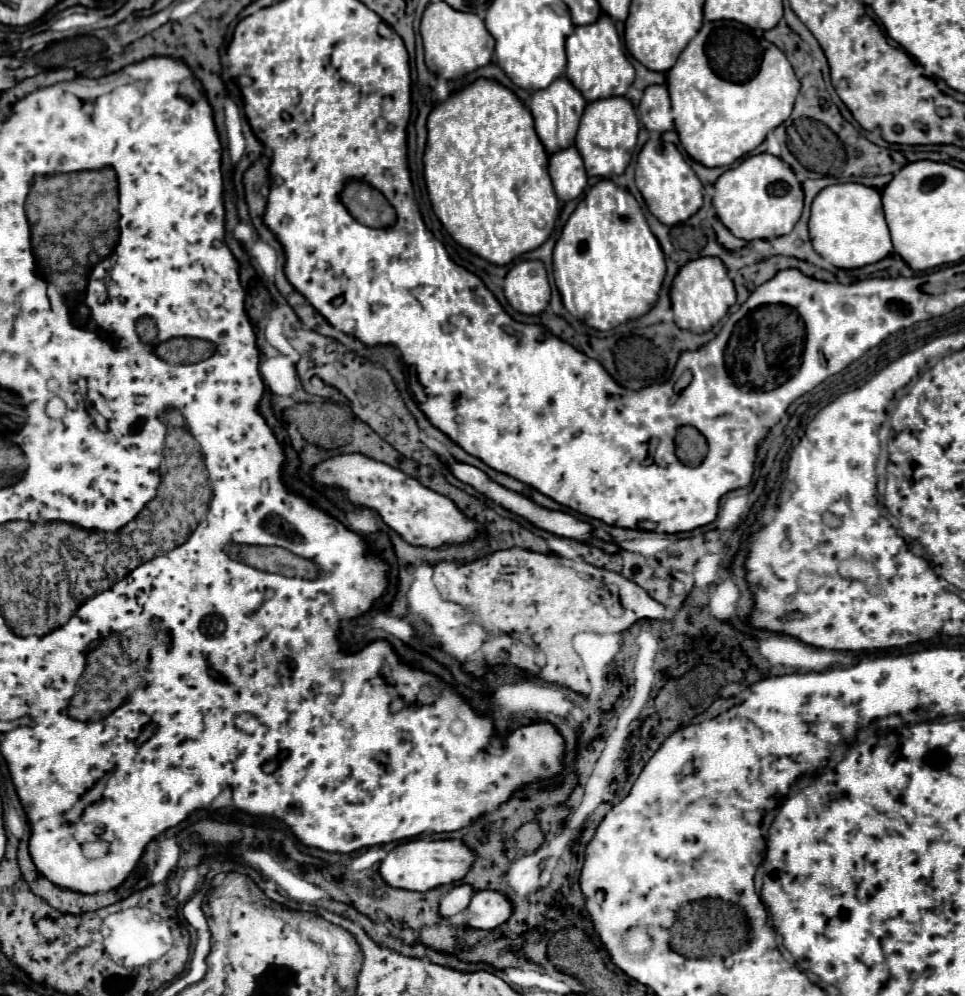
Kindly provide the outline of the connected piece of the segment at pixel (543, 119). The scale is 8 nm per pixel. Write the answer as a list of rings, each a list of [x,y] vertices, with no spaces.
[[[565,76],[551,82],[551,86],[547,86],[547,90],[537,90],[531,96],[529,110],[535,118],[535,130],[549,154],[557,152],[561,148],[567,148],[575,142],[575,132],[579,128],[579,118],[583,114],[585,104],[587,104],[585,98],[579,94],[579,90]]]

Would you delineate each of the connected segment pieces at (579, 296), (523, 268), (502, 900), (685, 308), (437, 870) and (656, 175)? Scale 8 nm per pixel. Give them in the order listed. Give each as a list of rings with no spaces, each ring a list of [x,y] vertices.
[[[599,180],[593,188],[589,188],[575,212],[569,216],[555,244],[553,278],[565,308],[595,330],[611,330],[619,324],[625,324],[627,320],[645,314],[655,304],[657,292],[665,278],[665,254],[657,238],[651,234],[641,206],[635,202],[629,190],[611,180]]]
[[[521,260],[505,276],[505,298],[523,314],[539,314],[549,304],[549,280],[541,260]]]
[[[483,890],[473,894],[473,900],[467,910],[471,912],[471,920],[467,922],[471,928],[493,930],[511,918],[513,904],[503,892]]]
[[[695,258],[695,262],[687,262],[679,274],[675,274],[671,290],[669,290],[671,306],[673,306],[673,316],[675,324],[679,328],[687,328],[693,332],[705,332],[709,330],[715,322],[719,322],[729,306],[735,304],[735,288],[731,278],[727,276],[727,268],[719,258]]]
[[[409,840],[395,846],[387,858],[381,862],[381,878],[395,888],[427,892],[437,886],[447,886],[459,882],[473,866],[475,852],[461,840]]]
[[[651,134],[637,156],[635,184],[643,194],[651,214],[667,226],[673,226],[677,222],[691,218],[703,204],[703,186],[697,174],[685,162],[677,146],[671,142],[665,142],[659,134]]]

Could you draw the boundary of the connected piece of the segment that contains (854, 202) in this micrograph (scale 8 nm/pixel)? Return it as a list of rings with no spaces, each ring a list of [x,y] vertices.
[[[857,182],[825,186],[811,204],[809,236],[817,254],[837,268],[861,268],[893,254],[881,192]]]

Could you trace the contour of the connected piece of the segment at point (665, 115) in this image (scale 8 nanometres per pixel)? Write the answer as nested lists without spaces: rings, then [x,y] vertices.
[[[653,84],[645,88],[639,104],[639,118],[649,132],[667,132],[673,128],[671,100],[665,84]]]

